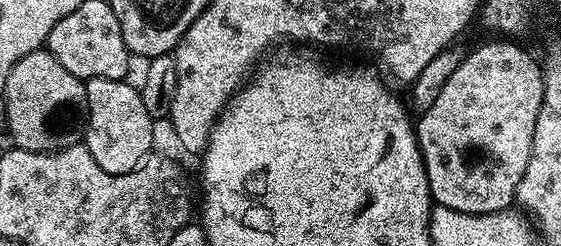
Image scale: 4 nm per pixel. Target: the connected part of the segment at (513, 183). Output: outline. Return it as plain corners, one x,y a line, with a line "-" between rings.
501,41
505,43
485,43
482,47
477,47
474,51
470,50
465,56
465,60
454,70
447,83
440,90
439,97
435,103
431,105
431,109
427,109
419,115
415,123
417,133
417,144
421,150
421,157
425,172
427,173
427,181
429,182
429,194
433,196
436,206
446,207
447,209
455,209
464,215
486,215
487,213
495,213
496,211
504,211
514,206
517,198
517,190
519,189
519,181
523,181
523,173
527,169
527,161
531,161
531,141
535,137
535,120
539,118
539,105
543,105
543,79
541,72
542,64
537,63
520,47
517,41

